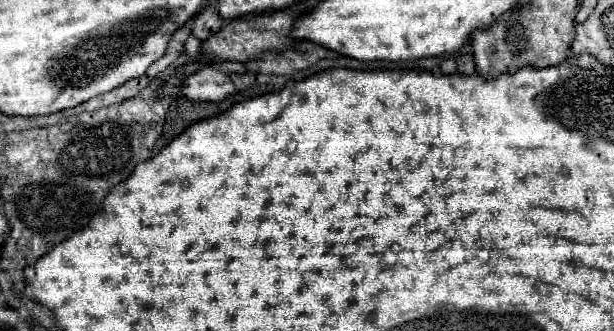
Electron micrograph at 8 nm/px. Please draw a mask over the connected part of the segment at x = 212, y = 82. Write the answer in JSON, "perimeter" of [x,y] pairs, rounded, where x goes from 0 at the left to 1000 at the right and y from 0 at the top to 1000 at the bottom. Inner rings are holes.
{"perimeter":[[[350,196],[331,202],[327,215],[308,227],[295,269],[295,281],[314,305],[363,305],[379,275],[383,257],[376,233]]]}

